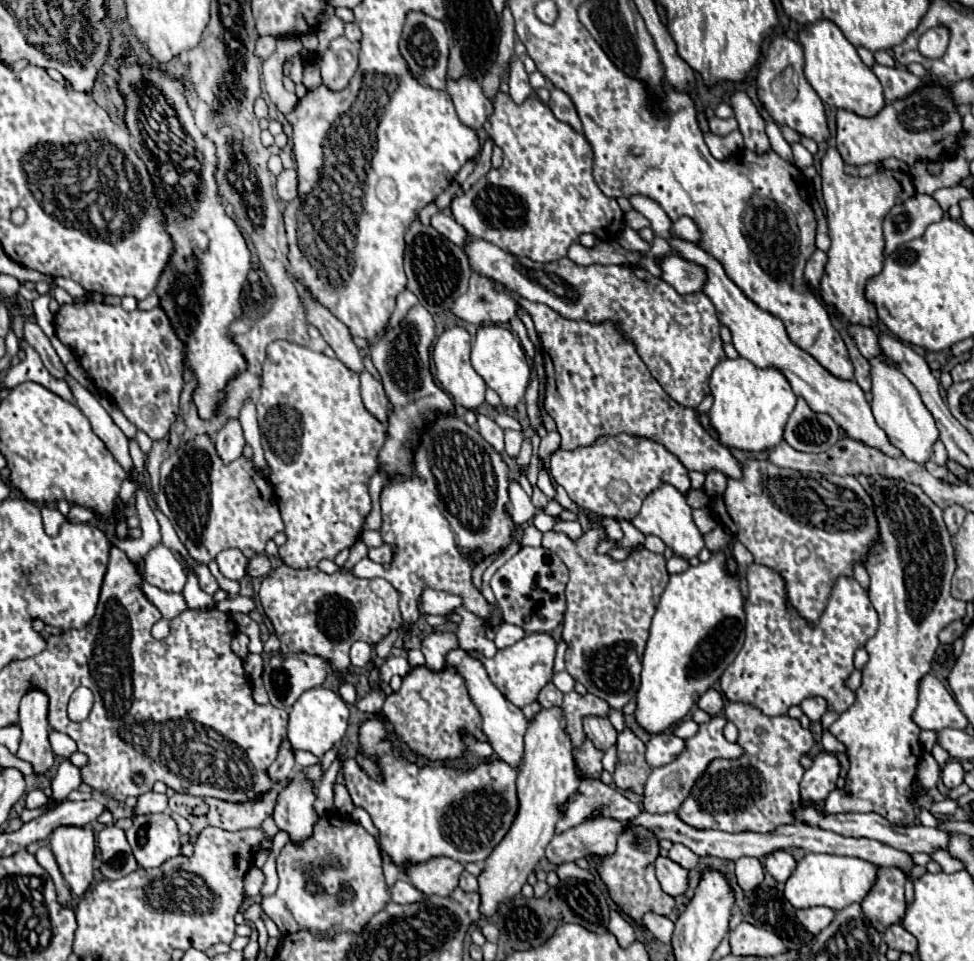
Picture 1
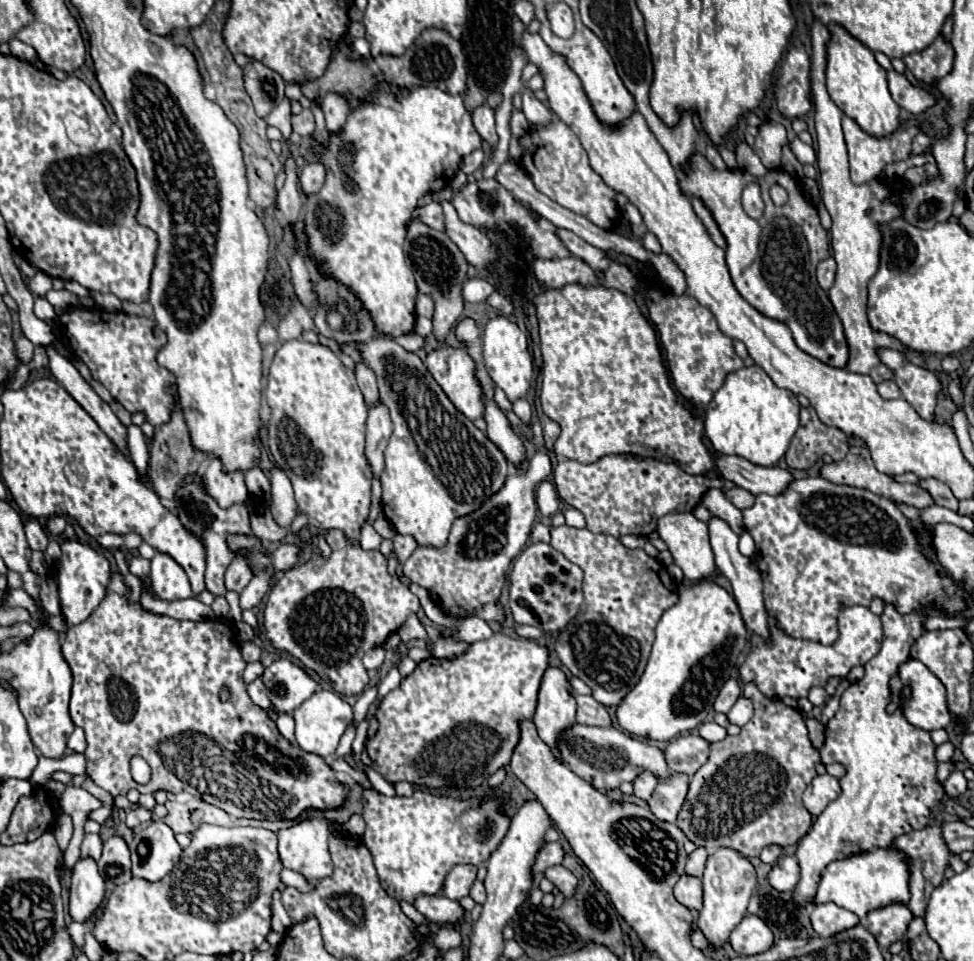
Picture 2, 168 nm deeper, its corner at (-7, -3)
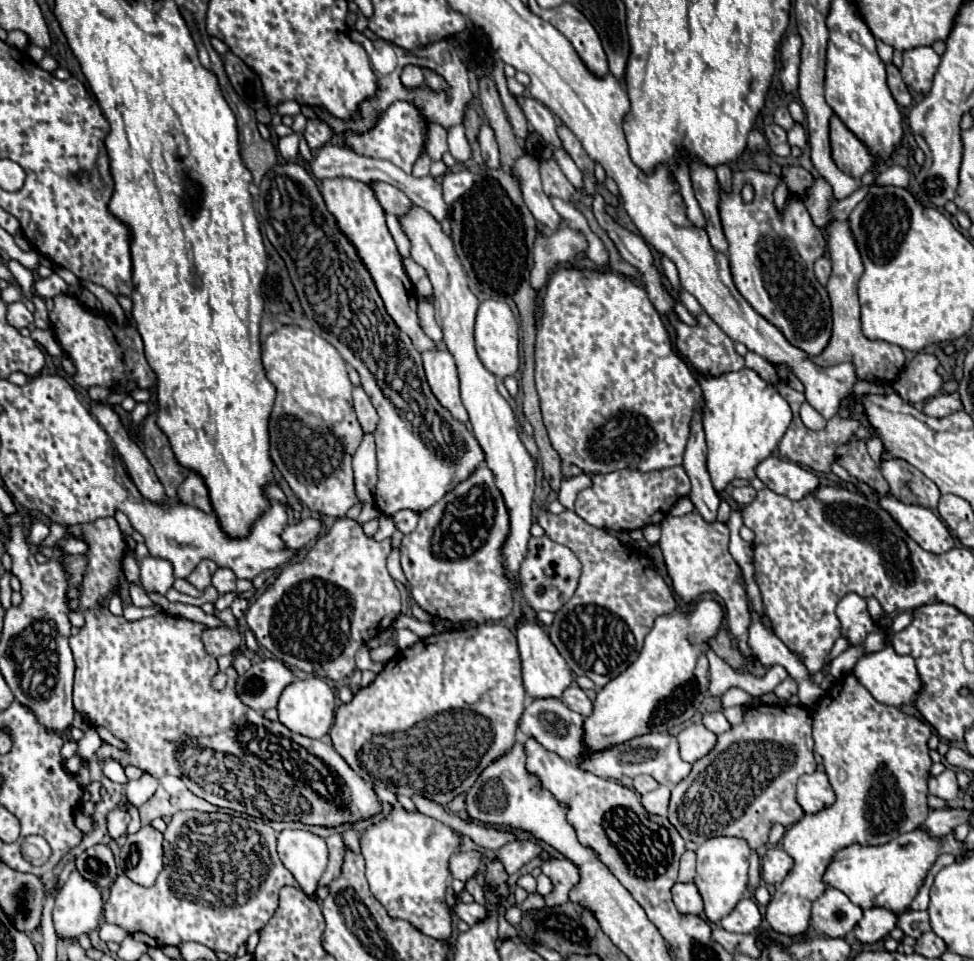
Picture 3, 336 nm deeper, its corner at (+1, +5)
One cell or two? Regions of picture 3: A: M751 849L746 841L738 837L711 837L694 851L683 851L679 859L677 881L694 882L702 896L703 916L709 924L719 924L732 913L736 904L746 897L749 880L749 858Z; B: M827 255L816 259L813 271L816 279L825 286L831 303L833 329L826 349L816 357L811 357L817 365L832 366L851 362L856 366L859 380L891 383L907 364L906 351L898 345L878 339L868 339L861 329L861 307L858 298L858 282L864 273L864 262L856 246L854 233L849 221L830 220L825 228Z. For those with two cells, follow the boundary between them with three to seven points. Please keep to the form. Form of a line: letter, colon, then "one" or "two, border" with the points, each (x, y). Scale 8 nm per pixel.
A: two, border (695, 852), (696, 861), (694, 864), (695, 874), (692, 879), (693, 881)
B: two, border (827, 254), (830, 262), (830, 274), (826, 285)

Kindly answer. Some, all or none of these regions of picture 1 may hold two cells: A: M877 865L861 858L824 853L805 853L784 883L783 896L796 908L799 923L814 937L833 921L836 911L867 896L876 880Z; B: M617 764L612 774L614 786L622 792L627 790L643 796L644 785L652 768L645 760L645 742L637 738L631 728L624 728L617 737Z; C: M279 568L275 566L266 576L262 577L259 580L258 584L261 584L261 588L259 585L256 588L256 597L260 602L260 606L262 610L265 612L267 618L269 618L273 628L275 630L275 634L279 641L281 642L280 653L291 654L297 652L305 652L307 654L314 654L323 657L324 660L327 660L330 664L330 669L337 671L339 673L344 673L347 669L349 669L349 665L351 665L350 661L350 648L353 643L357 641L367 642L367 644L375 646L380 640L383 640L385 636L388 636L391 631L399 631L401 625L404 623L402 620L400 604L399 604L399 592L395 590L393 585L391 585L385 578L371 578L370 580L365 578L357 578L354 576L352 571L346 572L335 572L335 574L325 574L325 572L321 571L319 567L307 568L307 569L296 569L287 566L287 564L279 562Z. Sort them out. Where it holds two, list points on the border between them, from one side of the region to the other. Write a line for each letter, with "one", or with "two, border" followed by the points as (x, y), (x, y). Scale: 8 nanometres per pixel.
A: two, border (796, 911), (815, 905), (825, 905), (835, 911)
B: one
C: one

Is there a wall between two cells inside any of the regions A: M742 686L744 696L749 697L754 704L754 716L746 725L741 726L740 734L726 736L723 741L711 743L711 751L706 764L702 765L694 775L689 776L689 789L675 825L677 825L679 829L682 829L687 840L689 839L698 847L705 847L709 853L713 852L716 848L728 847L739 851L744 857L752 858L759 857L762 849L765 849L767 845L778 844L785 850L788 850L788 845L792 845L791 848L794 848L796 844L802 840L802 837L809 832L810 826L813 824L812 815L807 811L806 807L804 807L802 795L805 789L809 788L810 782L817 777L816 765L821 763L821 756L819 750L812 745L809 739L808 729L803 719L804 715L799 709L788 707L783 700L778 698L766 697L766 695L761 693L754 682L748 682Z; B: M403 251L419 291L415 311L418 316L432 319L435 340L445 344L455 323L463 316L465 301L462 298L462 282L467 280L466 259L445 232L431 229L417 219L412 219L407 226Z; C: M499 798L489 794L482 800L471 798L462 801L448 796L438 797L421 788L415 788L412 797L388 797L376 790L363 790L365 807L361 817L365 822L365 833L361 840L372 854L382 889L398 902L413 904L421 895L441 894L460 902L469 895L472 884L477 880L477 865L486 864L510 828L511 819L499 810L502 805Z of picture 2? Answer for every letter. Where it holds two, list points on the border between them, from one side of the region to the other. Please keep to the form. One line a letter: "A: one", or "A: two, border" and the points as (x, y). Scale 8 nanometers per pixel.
A: one
B: two, border (419, 293), (426, 292), (433, 299), (434, 309), (431, 318)
C: two, border (477, 864), (456, 864), (444, 877), (442, 893)

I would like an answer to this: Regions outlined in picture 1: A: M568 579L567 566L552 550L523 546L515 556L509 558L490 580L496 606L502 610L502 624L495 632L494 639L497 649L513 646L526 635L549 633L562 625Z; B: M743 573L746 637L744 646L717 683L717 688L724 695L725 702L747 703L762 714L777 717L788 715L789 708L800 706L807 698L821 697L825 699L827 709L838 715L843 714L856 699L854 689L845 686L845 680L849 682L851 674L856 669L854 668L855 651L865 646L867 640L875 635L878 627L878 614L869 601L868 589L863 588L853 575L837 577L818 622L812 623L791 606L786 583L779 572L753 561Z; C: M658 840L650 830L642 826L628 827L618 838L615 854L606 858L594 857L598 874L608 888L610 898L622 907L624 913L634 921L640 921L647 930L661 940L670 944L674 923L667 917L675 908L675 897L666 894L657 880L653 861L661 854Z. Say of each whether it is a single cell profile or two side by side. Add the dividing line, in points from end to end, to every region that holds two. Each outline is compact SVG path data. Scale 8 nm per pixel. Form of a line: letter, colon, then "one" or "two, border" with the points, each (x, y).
A: two, border (502, 621), (518, 625), (526, 634)
B: one
C: two, border (666, 917), (655, 911), (646, 911), (642, 915), (641, 921)

